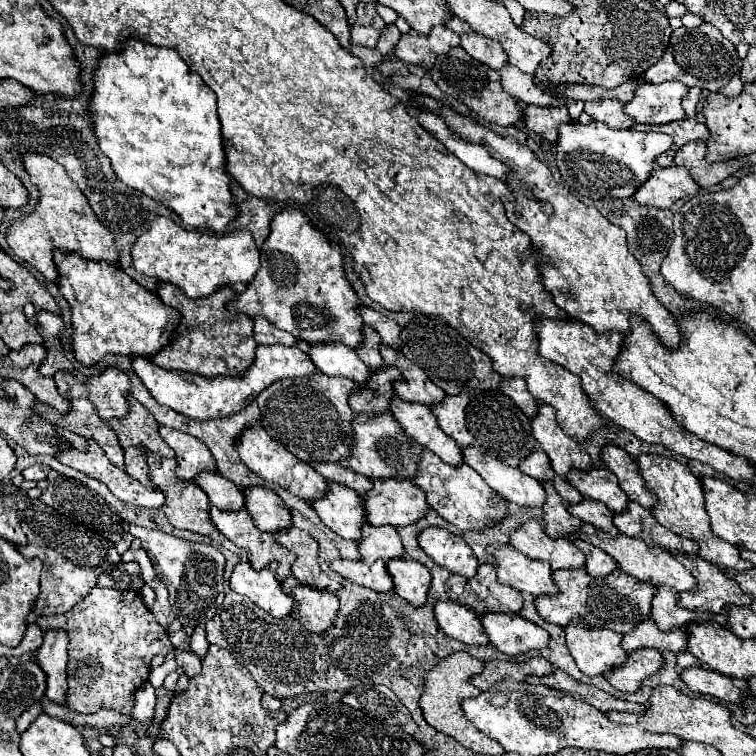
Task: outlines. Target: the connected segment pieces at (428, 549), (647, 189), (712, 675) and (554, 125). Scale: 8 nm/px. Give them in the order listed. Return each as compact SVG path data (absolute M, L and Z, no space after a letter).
M426 527L418 533L418 545L432 561L446 567L450 573L464 577L476 575L478 559L460 535L454 535L442 527Z
M666 167L654 169L650 179L632 197L640 205L654 205L660 209L670 209L678 199L690 199L700 191L700 185L690 179L686 167Z
M688 667L682 669L680 679L688 685L692 693L698 695L710 695L714 699L742 705L744 695L748 691L748 683L744 679L732 679L726 675L720 675L716 671L704 669L704 667Z
M528 105L524 109L522 121L528 129L544 137L546 141L558 141L558 127L562 123L572 123L566 107L540 107Z

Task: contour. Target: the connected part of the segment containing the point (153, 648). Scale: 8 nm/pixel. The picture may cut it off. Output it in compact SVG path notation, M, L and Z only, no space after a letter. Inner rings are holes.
M94 587L82 603L78 603L72 611L64 615L38 617L36 625L46 633L48 629L64 629L68 633L68 707L76 713L92 715L100 709L114 709L120 713L132 711L132 693L142 687L150 673L150 659L154 655L166 655L172 651L168 641L168 633L154 615L146 609L136 591L118 591L118 589L102 589Z

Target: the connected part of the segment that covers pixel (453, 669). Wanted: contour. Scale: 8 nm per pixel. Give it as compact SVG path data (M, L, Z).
M458 651L454 655L448 655L446 659L442 659L434 669L430 669L424 677L424 691L420 695L420 709L422 715L426 719L426 723L430 727L434 727L436 731L454 737L460 745L476 751L476 753L484 753L484 755L502 755L504 749L498 741L486 737L482 731L478 731L464 715L462 715L462 707L460 701L464 697L476 697L480 693L480 689L474 689L474 685L470 683L470 677L482 673L482 661L468 655L466 651Z

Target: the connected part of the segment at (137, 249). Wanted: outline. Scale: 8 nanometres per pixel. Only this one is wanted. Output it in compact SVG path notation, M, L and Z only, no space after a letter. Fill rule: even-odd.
M156 217L150 223L150 229L132 245L130 255L138 273L172 283L192 299L206 297L228 283L250 283L260 269L260 251L250 231L208 235L200 231L186 231L168 217Z

